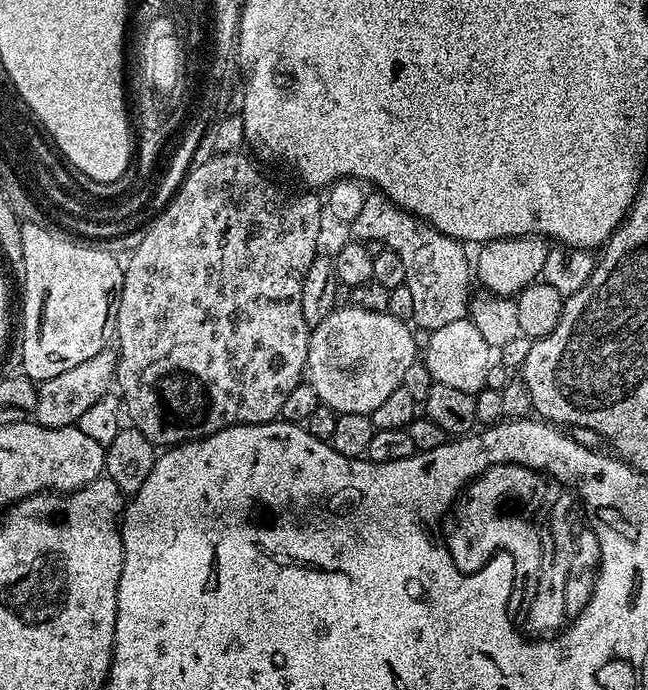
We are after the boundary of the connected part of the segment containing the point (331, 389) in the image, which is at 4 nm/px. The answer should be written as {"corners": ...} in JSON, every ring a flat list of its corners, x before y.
{"corners":[[337,306,329,316,311,329,308,338,308,357,304,367,306,383,314,386,321,405,330,407,337,414,370,414,394,390,402,387,406,370,417,363,418,344,412,337,413,329,405,321,394,318,389,312,367,312,351,306]]}

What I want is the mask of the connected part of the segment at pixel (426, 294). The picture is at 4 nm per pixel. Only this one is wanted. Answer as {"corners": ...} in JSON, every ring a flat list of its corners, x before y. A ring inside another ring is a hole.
{"corners":[[372,192,366,194,364,206,358,218,354,218,348,224,353,241,361,243,374,244,380,242,385,249,394,251,400,257,404,267,404,284,413,296,414,314,411,321,413,325,431,332,434,329,441,328,451,322,456,322,465,317,469,307,470,291,468,288,472,283,472,264,470,258,466,256,463,243,442,234,436,227,430,226,426,221,417,218,410,212,402,211,392,200,388,199,381,192]]}

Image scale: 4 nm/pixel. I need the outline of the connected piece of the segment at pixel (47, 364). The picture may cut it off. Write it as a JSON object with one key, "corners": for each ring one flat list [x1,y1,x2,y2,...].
{"corners":[[21,223,20,226,24,259,24,341,20,344,20,360,24,363,23,375,33,382,55,378,94,358,94,354,105,351,113,343,124,281,121,261,115,255,100,246,91,248,88,242,75,244,46,227,43,223]]}

